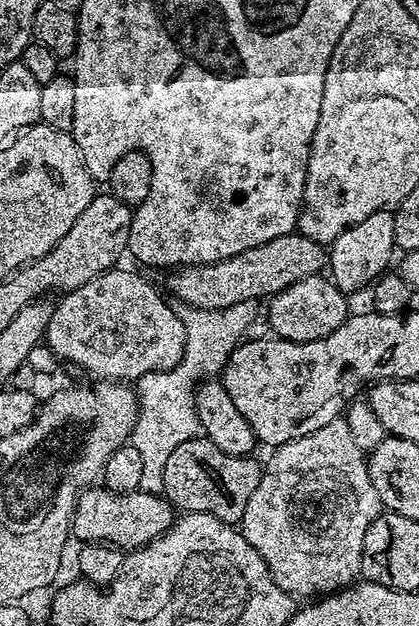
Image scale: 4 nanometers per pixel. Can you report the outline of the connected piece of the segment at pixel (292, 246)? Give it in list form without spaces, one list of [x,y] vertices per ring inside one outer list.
[[[293,231],[220,262],[175,268],[169,274],[171,277],[166,285],[170,288],[169,296],[175,302],[192,308],[226,308],[245,300],[270,299],[308,276],[321,274],[327,265],[328,253],[323,242],[313,241],[303,233]]]

